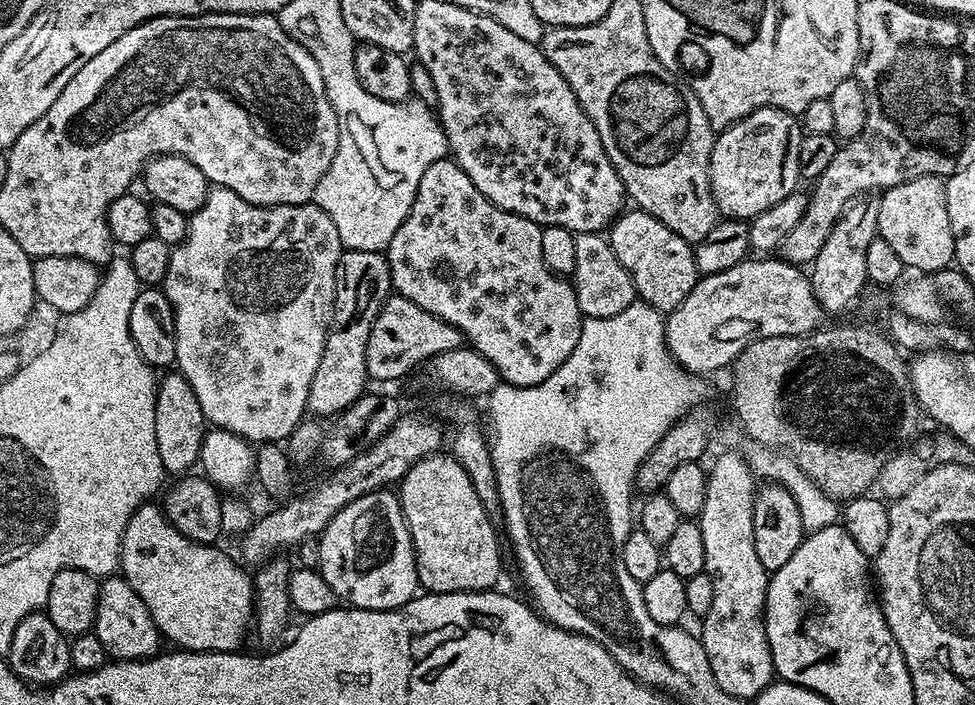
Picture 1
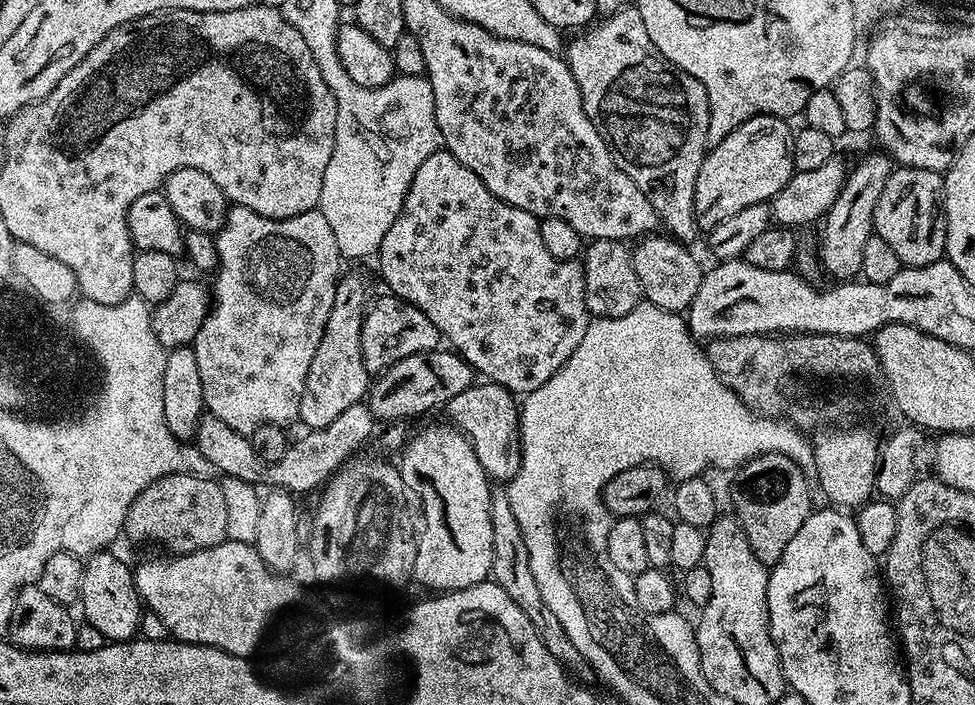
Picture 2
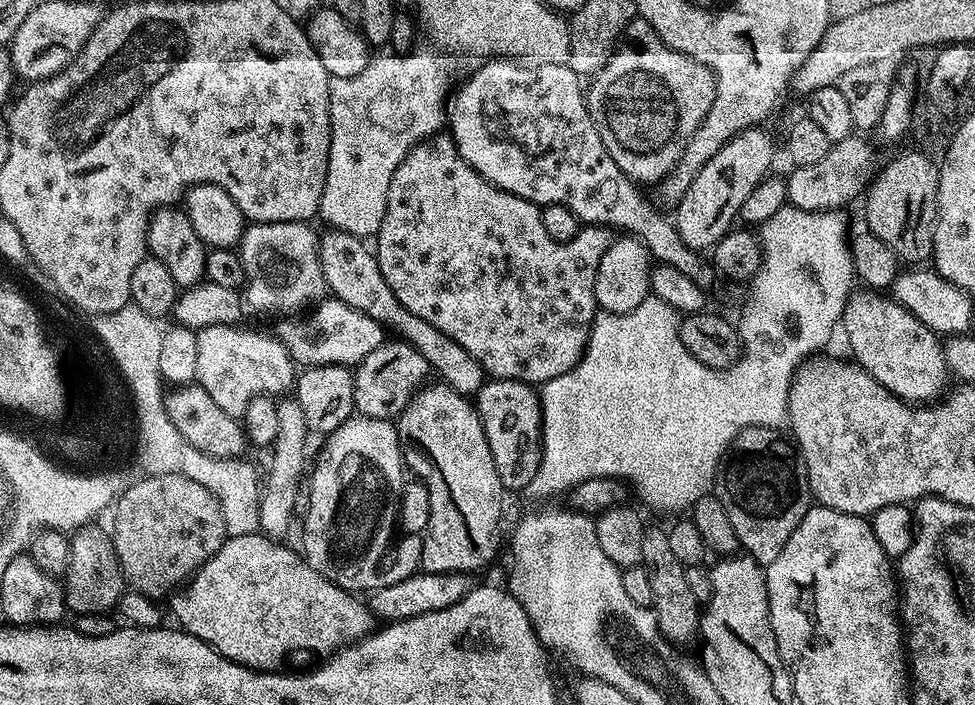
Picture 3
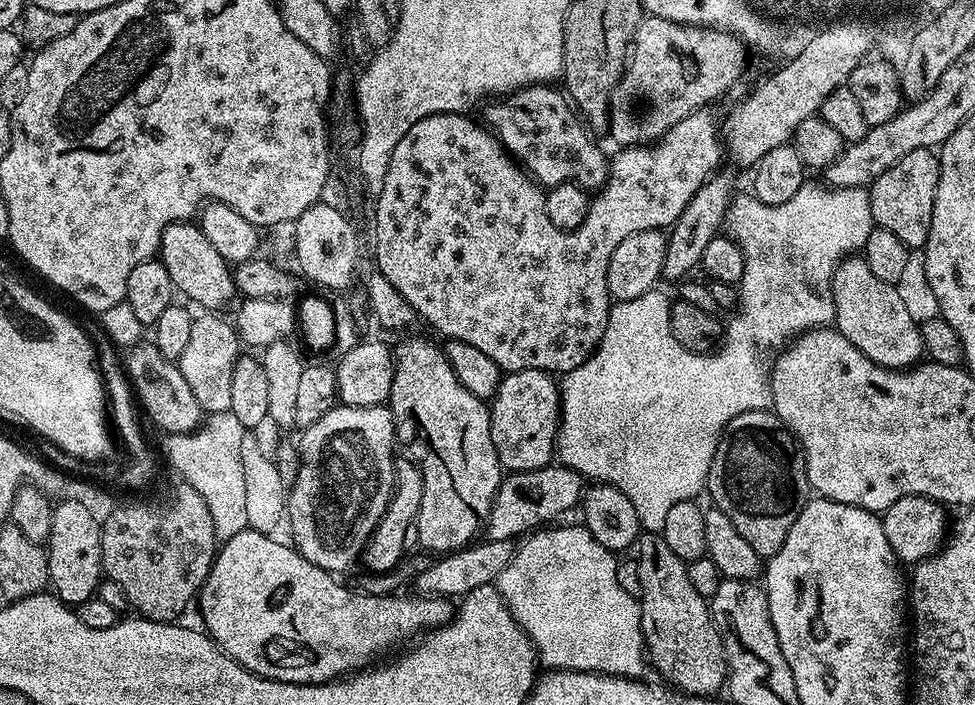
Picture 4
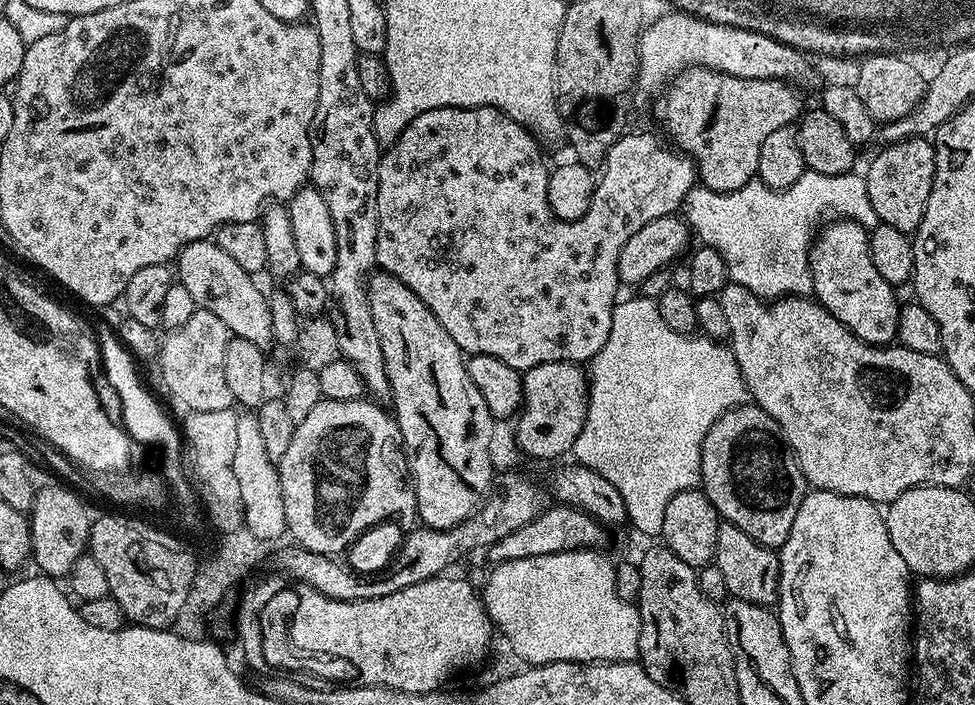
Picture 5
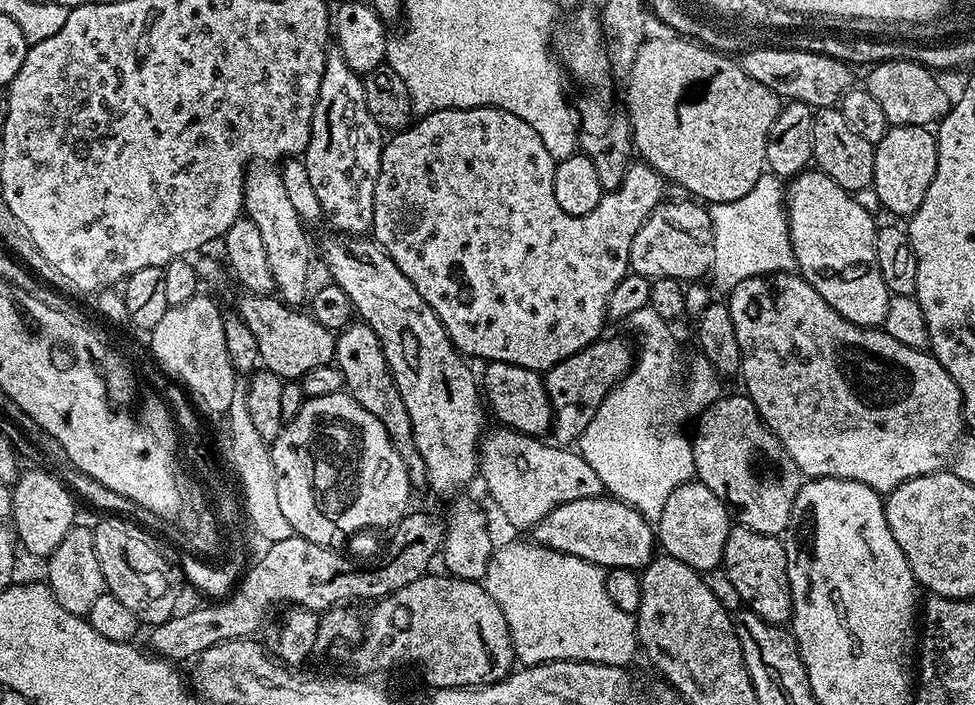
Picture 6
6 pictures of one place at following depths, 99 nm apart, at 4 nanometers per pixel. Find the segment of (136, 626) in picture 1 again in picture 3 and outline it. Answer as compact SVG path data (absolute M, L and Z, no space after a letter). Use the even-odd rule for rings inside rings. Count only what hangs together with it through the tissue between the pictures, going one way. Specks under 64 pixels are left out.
M99 523L84 524L71 533L70 562L68 571L62 577L64 586L64 603L72 614L108 614L119 605L120 596L126 591L126 581L114 542L107 531L99 528Z

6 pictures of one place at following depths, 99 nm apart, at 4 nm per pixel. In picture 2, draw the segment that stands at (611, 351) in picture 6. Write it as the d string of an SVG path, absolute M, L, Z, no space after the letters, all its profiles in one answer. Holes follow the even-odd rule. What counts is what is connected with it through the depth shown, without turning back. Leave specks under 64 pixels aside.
M476 382L472 387L454 394L446 405L447 419L452 427L472 444L478 462L482 462L485 472L496 482L507 482L520 469L520 410L518 400L500 384Z

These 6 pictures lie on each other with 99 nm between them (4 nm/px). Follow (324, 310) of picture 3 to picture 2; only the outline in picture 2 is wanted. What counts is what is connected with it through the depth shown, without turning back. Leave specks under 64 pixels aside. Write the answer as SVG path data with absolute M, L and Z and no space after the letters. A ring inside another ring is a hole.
M384 294L380 301L373 303L364 314L364 321L361 324L361 348L365 368L370 374L384 371L394 362L402 358L408 358L410 354L419 352L430 352L439 349L442 344L442 337L438 326L405 300L391 294Z

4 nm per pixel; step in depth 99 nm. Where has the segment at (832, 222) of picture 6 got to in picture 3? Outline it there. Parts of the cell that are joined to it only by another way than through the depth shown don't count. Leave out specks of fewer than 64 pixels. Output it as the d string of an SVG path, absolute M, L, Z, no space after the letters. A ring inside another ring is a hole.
M876 290L853 291L844 307L842 332L848 335L848 344L852 347L851 359L865 372L869 372L879 384L886 386L886 390L893 392L898 399L920 406L925 402L939 401L945 395L949 387L950 371L944 357L941 337L918 318L914 318L914 314L910 314L910 310L893 300L891 295L881 294Z

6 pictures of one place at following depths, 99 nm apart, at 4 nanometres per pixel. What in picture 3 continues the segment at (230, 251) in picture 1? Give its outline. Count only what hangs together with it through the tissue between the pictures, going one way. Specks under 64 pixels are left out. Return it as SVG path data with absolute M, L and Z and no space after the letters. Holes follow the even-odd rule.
M295 220L277 224L252 222L245 227L244 237L238 245L238 253L244 270L244 300L247 307L249 304L256 312L290 316L299 313L296 312L299 308L307 309L325 299L326 285L320 265L320 236L311 228L312 226L311 223ZM215 324L196 333L196 380L226 410L226 414L235 418L243 417L246 406L256 396L276 398L287 393L298 376L297 365L279 336L271 331L251 332L248 328L240 327L236 324Z

